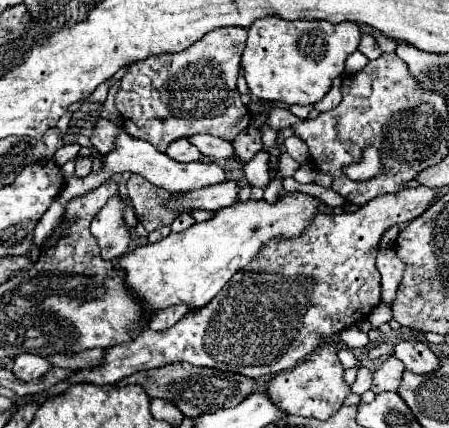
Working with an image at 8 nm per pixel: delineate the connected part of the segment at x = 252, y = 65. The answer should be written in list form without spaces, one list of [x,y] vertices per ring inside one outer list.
[[[263,17],[249,27],[247,47],[243,51],[241,69],[251,93],[265,101],[283,101],[287,105],[313,105],[321,101],[333,85],[333,79],[343,75],[345,61],[357,51],[361,31],[357,23],[327,23],[327,21],[285,21],[279,17]]]

